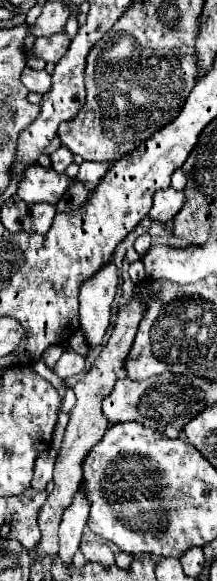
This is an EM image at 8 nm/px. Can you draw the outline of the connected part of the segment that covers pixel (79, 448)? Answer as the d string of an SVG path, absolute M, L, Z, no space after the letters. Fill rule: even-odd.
M147 279L137 281L133 285L133 293L129 297L129 303L119 309L119 315L117 315L117 321L115 321L115 327L113 327L113 333L111 333L107 345L103 347L103 351L95 359L93 367L73 385L77 403L69 411L69 425L67 425L65 437L63 437L63 445L61 445L57 463L55 463L55 475L53 475L55 489L49 493L45 505L39 511L39 527L41 527L41 543L37 547L39 557L43 557L43 555L57 555L57 551L59 551L59 539L57 539L57 535L59 535L61 515L69 507L69 503L73 501L73 495L79 491L79 485L81 485L81 479L83 479L81 461L91 451L91 447L103 437L103 433L105 433L105 429L109 425L105 421L105 415L101 413L101 401L103 401L105 395L111 393L113 385L119 379L125 379L125 355L129 355L129 347L133 345L137 327L141 323L141 315L145 313L145 299L149 295L155 295L153 289L151 289L151 285L153 283L147 281Z

